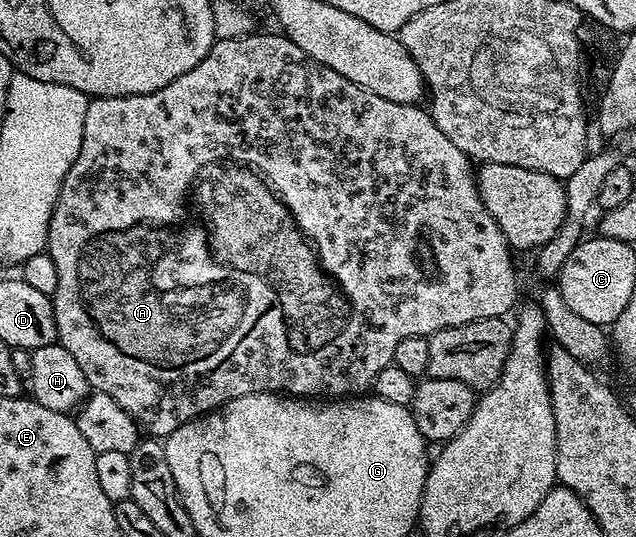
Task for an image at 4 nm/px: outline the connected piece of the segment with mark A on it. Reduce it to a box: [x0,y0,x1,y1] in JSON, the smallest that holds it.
[46,31,518,439]

